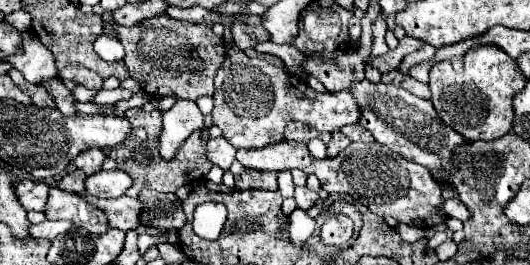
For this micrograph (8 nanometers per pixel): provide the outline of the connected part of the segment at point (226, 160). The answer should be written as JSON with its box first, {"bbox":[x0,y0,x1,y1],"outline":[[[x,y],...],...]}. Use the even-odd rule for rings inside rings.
{"bbox":[207,137,235,171],"outline":[[[223,137],[209,139],[207,141],[207,157],[211,163],[219,165],[223,171],[227,171],[235,159],[235,147],[231,147]]]}

